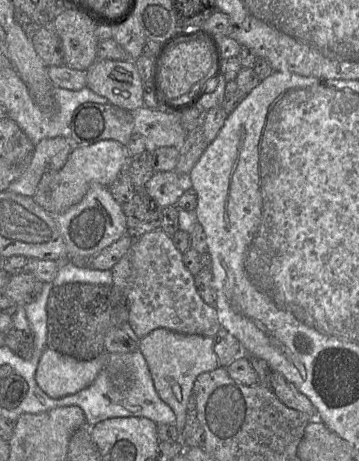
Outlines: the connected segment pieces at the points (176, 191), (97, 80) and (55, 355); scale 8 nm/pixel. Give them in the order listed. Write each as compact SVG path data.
M177 171L155 172L145 187L145 193L158 207L176 206L186 188Z
M97 59L86 71L86 87L128 112L144 107L143 83L134 61Z
M45 348L36 369L36 383L53 399L74 394L94 381L105 363L105 355L84 361Z

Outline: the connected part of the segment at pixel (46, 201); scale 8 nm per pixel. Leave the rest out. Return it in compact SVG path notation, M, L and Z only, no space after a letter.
M114 140L75 147L60 170L49 171L42 175L33 199L49 214L58 215L80 202L92 184L109 187L119 173L126 169L128 160L125 145Z

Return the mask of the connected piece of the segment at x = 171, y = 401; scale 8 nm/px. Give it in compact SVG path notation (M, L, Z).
M157 328L139 340L138 351L147 362L154 387L159 397L175 413L175 426L182 431L185 425L187 404L193 394L194 382L198 375L220 366L214 352L214 338L192 334L179 334Z

